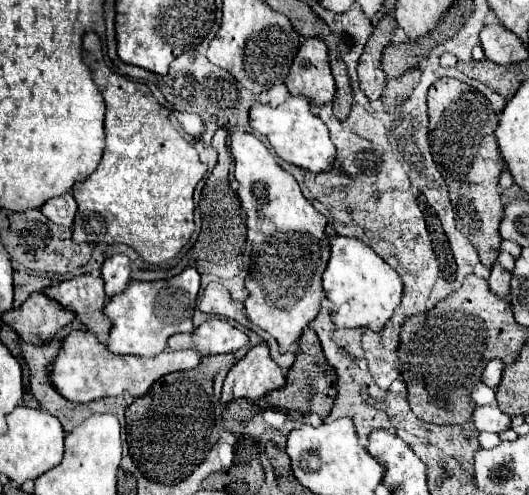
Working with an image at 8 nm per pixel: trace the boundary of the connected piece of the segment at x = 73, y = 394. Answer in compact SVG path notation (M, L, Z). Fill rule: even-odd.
M71 332L65 336L59 354L49 364L49 380L53 380L53 388L61 392L63 398L75 404L87 404L107 396L123 396L131 394L133 398L141 398L155 380L165 374L191 370L199 364L201 356L193 350L171 352L165 350L153 358L139 358L139 356L117 356L111 354L91 332Z

